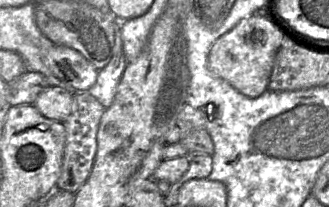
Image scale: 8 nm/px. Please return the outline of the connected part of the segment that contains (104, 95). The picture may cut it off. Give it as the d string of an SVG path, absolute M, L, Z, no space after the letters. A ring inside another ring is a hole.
M116 31L110 61L103 69L98 71L95 84L88 91L79 91L79 93L89 93L95 97L105 109L110 107L126 65L127 61L123 52L120 31Z

